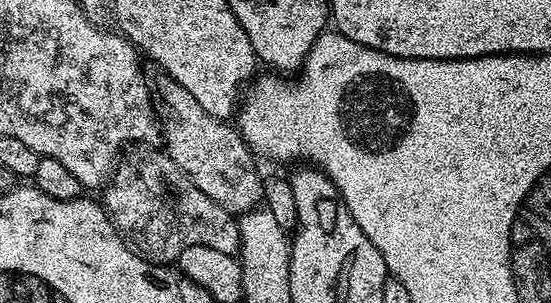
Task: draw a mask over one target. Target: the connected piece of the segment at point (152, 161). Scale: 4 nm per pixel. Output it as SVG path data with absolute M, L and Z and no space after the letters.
M152 148L133 149L128 175L117 186L109 185L103 191L102 205L116 229L149 262L157 264L175 263L180 254L194 244L239 255L237 215L210 200L163 149L148 149Z

